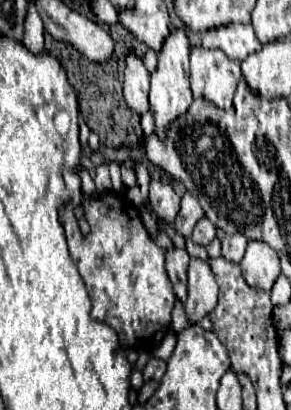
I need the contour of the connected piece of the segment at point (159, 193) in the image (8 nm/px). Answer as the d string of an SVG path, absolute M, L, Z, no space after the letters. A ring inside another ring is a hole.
M150 181L150 207L164 221L172 223L180 211L180 195L170 183Z

